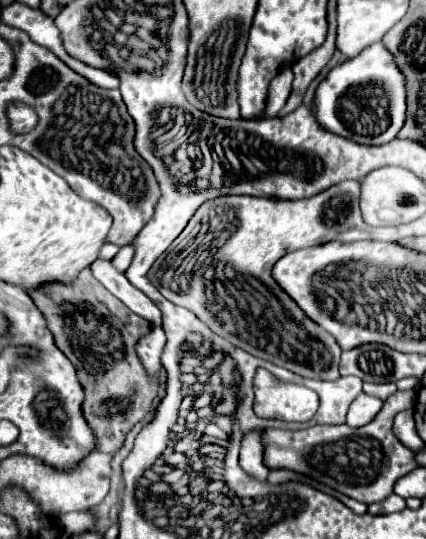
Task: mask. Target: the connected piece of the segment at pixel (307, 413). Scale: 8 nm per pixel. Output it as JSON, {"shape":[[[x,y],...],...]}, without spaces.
{"shape":[[[264,368],[256,371],[253,410],[258,417],[304,423],[312,419],[316,409],[318,395],[312,389],[282,383]]]}

